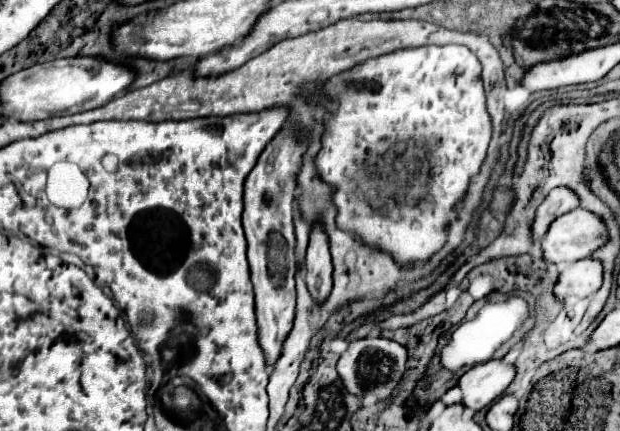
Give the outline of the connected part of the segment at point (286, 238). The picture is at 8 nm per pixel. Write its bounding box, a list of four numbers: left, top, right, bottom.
[243,127,305,367]

